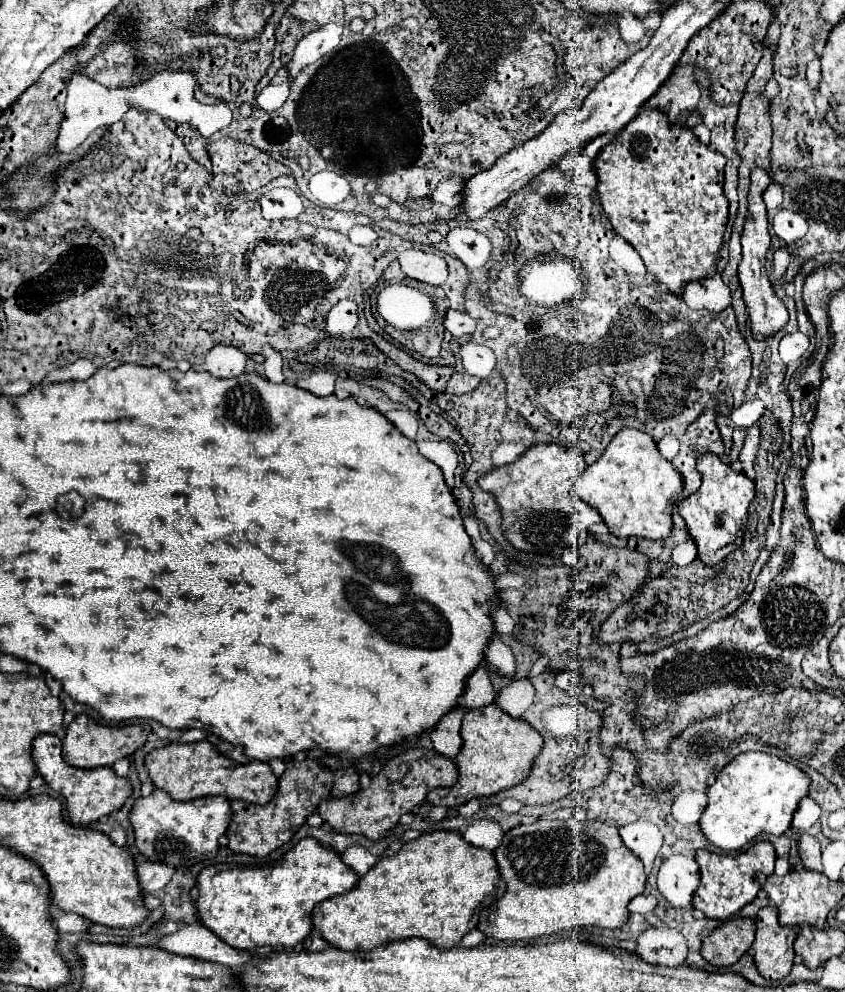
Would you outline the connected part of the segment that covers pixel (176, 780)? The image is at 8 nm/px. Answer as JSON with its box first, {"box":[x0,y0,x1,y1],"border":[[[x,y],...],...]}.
{"box":[145,741,277,805],"border":[[[209,741],[197,743],[169,743],[153,749],[145,757],[145,767],[157,789],[167,791],[175,801],[191,801],[207,795],[221,795],[225,799],[241,799],[247,803],[265,805],[277,791],[277,777],[269,763],[253,761],[249,765],[235,765],[223,757]]]}

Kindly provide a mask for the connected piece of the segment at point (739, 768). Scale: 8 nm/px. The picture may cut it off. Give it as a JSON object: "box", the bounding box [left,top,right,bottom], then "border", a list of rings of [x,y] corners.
{"box":[699,751,809,851],"border":[[[753,751],[741,753],[731,763],[727,763],[727,767],[723,771],[719,771],[717,781],[707,787],[709,803],[699,819],[701,833],[707,837],[709,843],[713,843],[715,847],[725,849],[725,851],[739,851],[761,833],[779,837],[791,827],[793,813],[795,813],[799,801],[807,795],[807,791],[809,791],[809,777],[795,765],[779,759],[777,755],[769,755],[769,753],[753,753]]]}

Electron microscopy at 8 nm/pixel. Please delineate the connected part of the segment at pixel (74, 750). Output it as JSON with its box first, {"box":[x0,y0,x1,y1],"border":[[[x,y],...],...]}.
{"box":[63,715,151,769],"border":[[[79,715],[67,727],[67,737],[63,739],[63,759],[79,769],[95,769],[95,767],[111,767],[117,759],[133,755],[151,733],[149,725],[133,723],[133,725],[101,725],[93,721],[89,715]]]}

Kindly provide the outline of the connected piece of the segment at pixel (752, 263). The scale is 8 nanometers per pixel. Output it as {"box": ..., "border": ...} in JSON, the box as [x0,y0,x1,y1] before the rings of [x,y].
{"box":[739,167,789,339],"border":[[[759,167],[753,169],[751,189],[749,189],[749,215],[747,215],[745,231],[741,235],[743,261],[739,265],[739,283],[741,283],[741,289],[743,289],[743,301],[747,305],[751,331],[753,331],[755,339],[773,337],[789,321],[787,307],[783,305],[783,301],[777,299],[777,295],[773,291],[773,285],[769,281],[767,269],[765,269],[765,255],[767,255],[767,249],[771,245],[771,237],[769,237],[769,229],[767,229],[767,209],[765,209],[765,203],[763,203],[763,191],[769,187],[769,183],[771,181],[769,181],[769,175],[767,175],[765,169],[759,169]]]}

